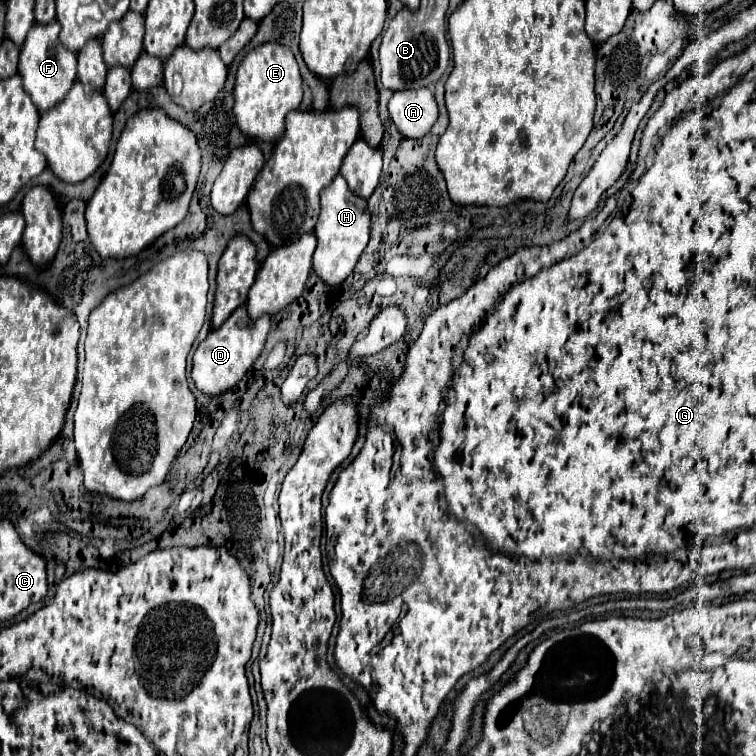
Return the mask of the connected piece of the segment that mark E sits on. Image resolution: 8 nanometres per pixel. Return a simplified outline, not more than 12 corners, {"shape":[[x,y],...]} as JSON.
{"shape":[[280,43],[238,67],[234,117],[252,139],[278,141],[302,103],[302,77]]}

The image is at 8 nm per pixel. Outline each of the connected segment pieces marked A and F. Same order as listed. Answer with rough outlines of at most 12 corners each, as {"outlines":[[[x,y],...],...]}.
{"outlines":[[[430,89],[396,91],[388,113],[402,137],[438,119]],[[58,21],[36,23],[18,73],[44,113],[76,81]]]}

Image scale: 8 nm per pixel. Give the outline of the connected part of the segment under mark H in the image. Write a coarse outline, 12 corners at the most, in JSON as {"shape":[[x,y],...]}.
{"shape":[[338,175],[320,195],[314,271],[338,287],[370,237],[366,199]]}

